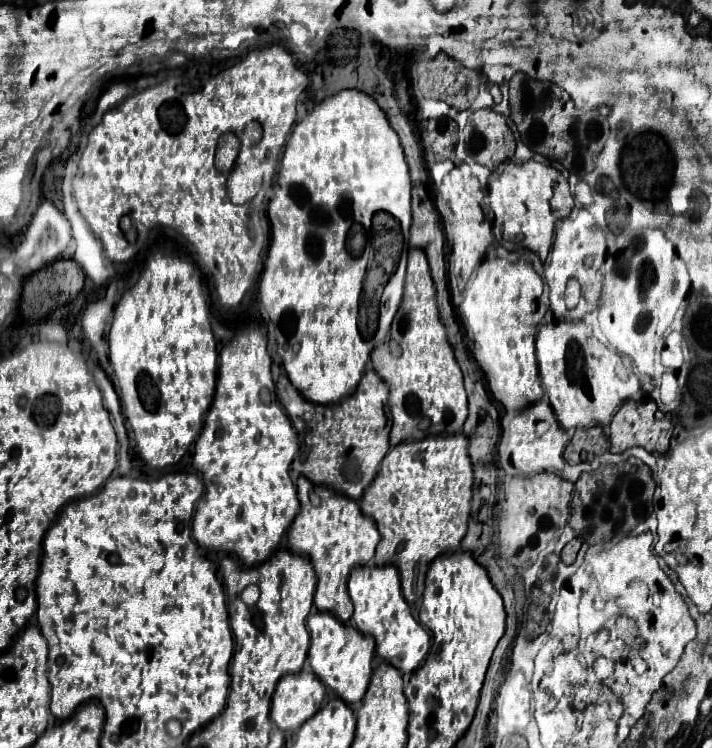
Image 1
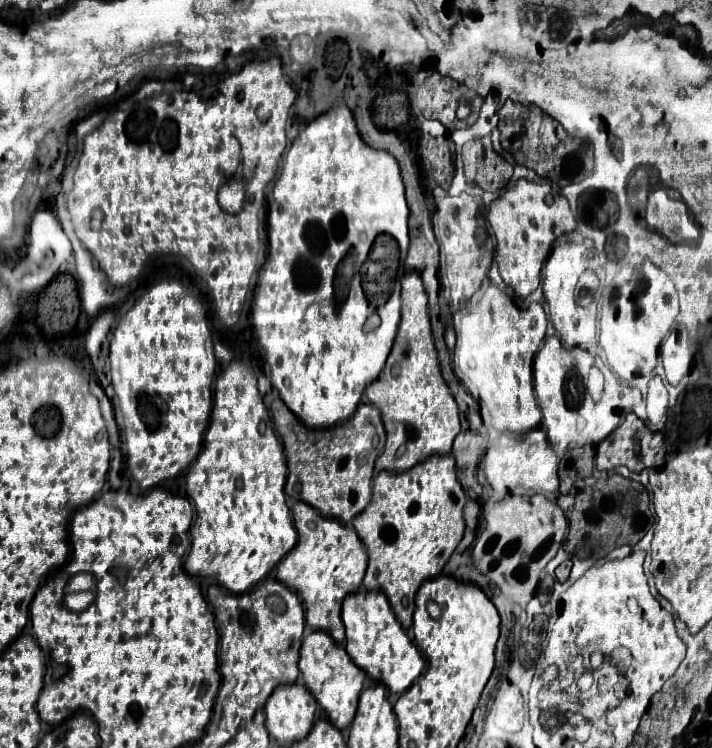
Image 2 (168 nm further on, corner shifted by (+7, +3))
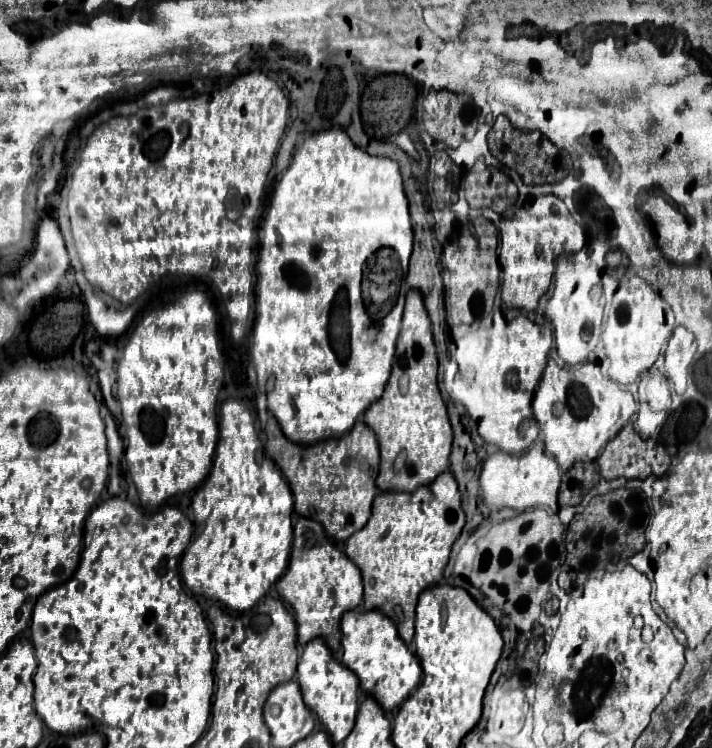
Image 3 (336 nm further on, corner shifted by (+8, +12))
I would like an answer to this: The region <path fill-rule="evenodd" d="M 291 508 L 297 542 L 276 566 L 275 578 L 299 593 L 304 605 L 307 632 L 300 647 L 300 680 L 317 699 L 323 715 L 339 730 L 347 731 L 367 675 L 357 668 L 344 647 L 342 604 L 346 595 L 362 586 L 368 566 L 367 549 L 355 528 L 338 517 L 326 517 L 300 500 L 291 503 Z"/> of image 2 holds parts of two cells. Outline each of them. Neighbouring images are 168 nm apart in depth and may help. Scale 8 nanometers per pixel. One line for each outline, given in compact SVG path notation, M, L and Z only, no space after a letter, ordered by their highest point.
M300 500L291 503L291 508L297 542L276 566L275 578L299 593L307 629L326 631L338 642L344 642L342 604L346 595L362 586L368 566L367 549L355 528L338 517L326 517Z
M307 629L300 647L298 668L300 680L317 699L323 715L339 730L347 731L358 709L367 675L363 669L357 668L353 659L349 657L344 642L338 642L326 631Z

